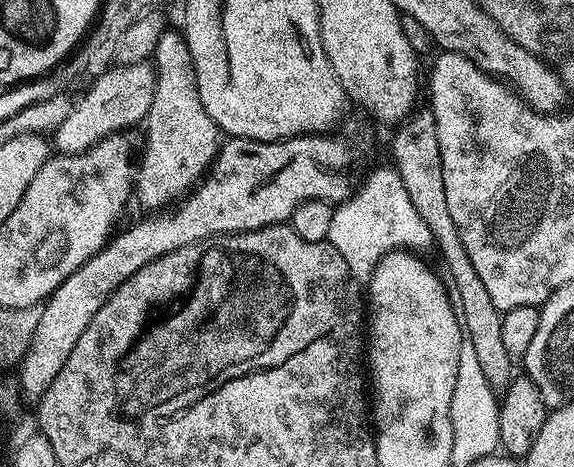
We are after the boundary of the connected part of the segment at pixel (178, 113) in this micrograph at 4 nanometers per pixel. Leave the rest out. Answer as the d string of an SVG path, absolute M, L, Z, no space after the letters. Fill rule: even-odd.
M166 29L160 37L150 60L156 75L154 97L150 101L146 128L148 136L144 139L144 156L139 156L138 170L134 175L134 195L148 209L164 209L173 201L179 200L189 189L196 186L198 180L211 167L218 150L218 128L216 122L206 113L196 88L194 61L179 30Z

